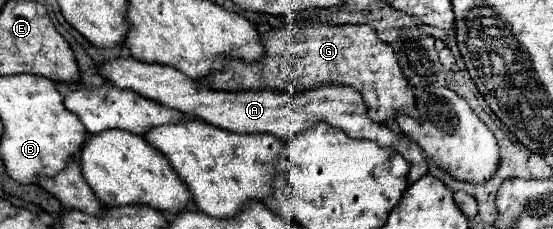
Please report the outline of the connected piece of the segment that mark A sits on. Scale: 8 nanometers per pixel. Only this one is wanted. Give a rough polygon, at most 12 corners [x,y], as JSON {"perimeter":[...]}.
{"perimeter":[[119,58],[103,78],[229,132],[281,140],[327,122],[395,150],[355,88],[211,90],[183,72]]}

